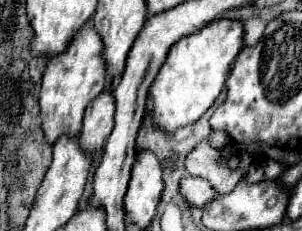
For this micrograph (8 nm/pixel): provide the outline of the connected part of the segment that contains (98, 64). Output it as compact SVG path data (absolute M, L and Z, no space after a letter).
M86 24L72 40L72 44L60 56L48 60L42 90L40 90L40 116L42 130L48 144L56 144L62 136L78 136L82 130L82 118L92 100L106 86L106 66L102 58L102 38L92 24Z

